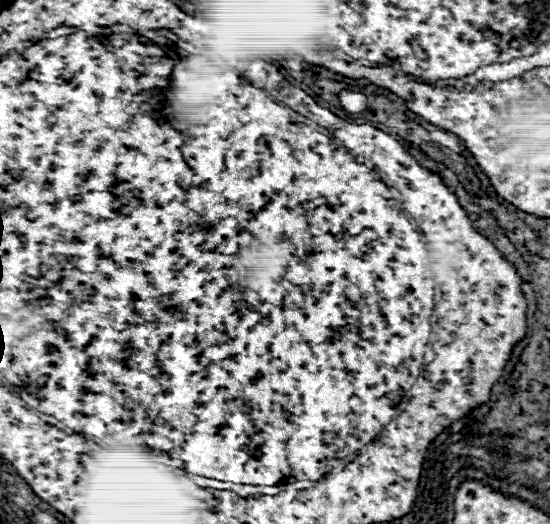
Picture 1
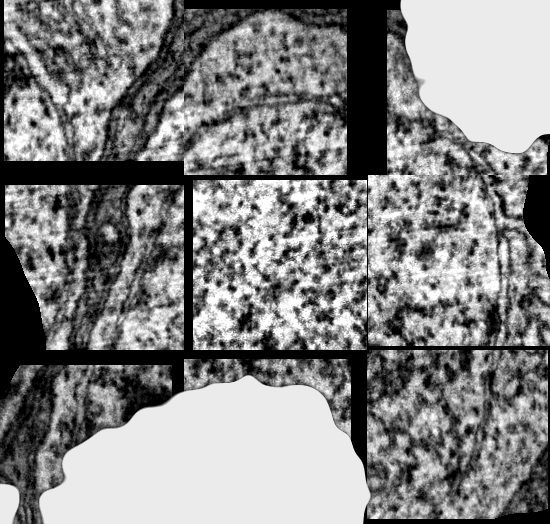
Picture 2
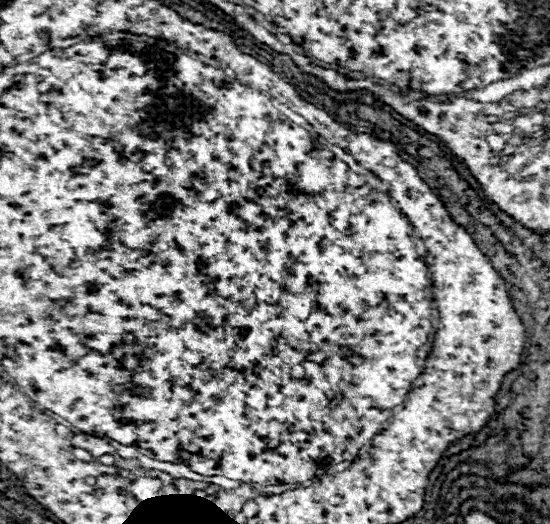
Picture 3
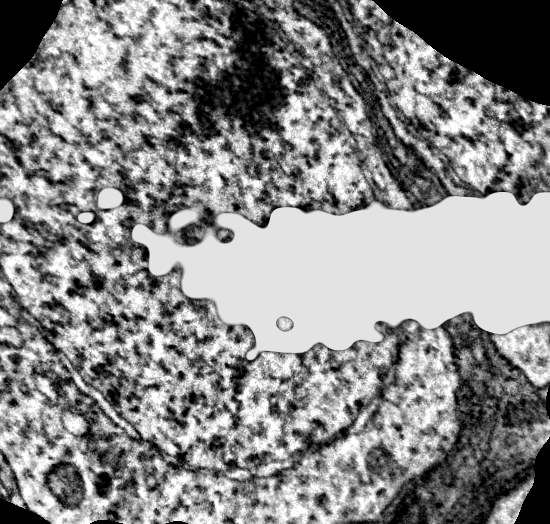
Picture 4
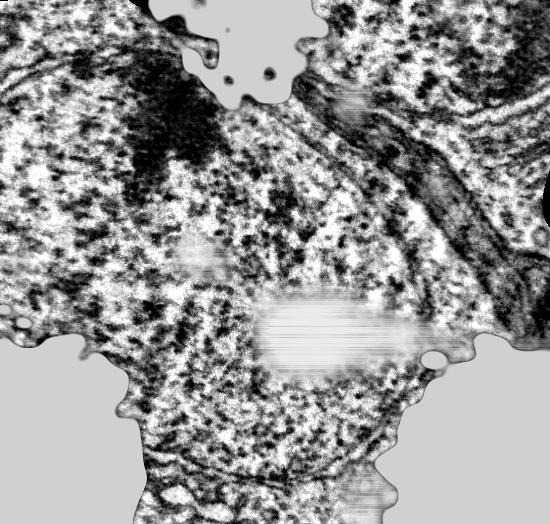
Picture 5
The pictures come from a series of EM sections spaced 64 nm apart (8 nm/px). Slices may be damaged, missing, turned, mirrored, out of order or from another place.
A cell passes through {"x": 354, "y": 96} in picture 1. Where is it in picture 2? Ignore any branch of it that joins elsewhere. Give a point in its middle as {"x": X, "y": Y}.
{"x": 109, "y": 234}

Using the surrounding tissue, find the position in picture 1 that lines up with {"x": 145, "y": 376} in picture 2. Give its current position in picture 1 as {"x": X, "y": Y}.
{"x": 209, "y": 122}

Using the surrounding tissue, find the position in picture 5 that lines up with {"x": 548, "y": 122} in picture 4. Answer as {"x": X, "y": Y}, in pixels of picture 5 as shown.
{"x": 455, "y": 14}

